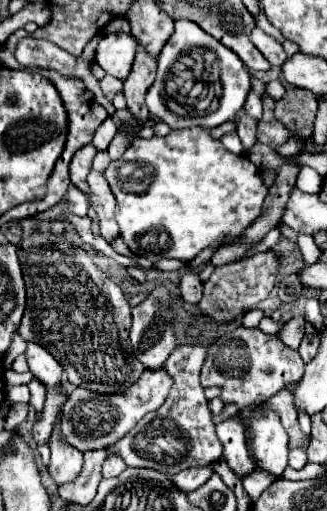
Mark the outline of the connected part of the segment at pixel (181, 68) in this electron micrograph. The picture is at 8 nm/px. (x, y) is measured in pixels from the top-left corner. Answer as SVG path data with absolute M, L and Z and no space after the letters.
M177 20L175 32L159 54L159 68L145 102L149 114L171 128L215 128L231 120L245 104L251 88L241 58L191 20Z

